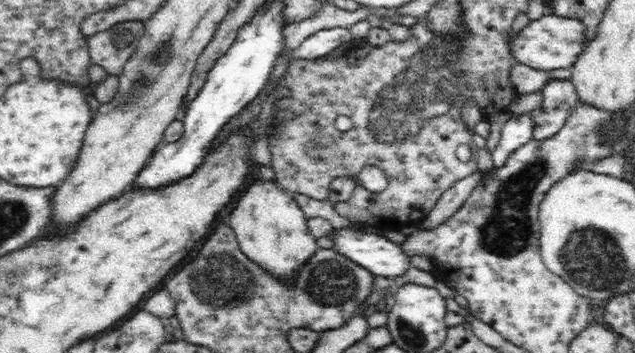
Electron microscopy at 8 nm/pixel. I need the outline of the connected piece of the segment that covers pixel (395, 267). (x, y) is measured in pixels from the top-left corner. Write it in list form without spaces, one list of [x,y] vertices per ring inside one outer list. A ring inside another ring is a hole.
[[[335,229],[332,233],[336,242],[334,250],[375,276],[401,277],[411,268],[411,259],[402,250],[402,245],[388,240],[386,236],[347,229]]]

